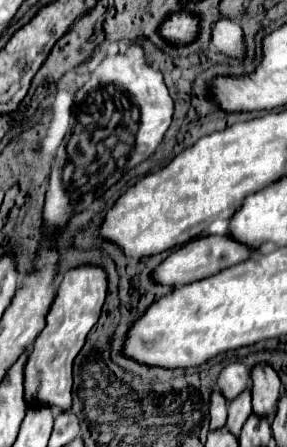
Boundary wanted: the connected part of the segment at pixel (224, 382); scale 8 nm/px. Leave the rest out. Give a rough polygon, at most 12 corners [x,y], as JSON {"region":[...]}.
{"region":[[229,363],[217,377],[227,399],[249,385],[249,369]]}

